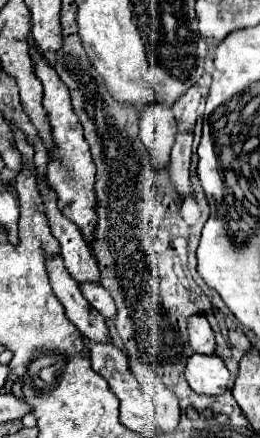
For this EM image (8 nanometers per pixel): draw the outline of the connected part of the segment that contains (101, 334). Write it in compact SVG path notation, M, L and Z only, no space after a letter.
M47 253L45 255L45 267L49 273L49 281L53 287L55 297L61 301L61 305L65 307L65 317L89 339L95 341L111 341L107 335L107 325L103 315L99 315L99 311L95 311L95 307L91 307L81 291L77 281L67 273L63 259L55 253Z

